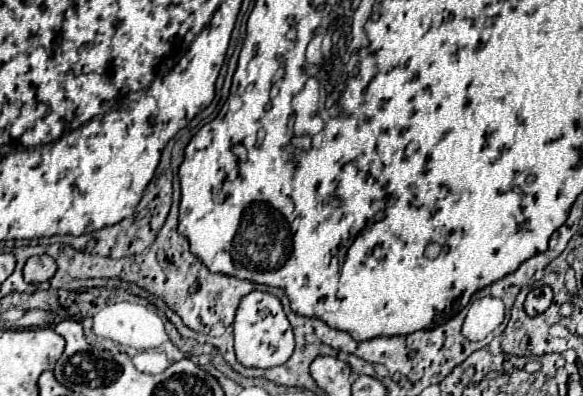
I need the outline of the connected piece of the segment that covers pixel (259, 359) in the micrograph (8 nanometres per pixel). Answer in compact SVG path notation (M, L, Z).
M251 291L243 297L237 315L235 315L235 353L237 361L245 367L279 367L283 365L293 353L293 331L281 307L281 301L263 291Z

